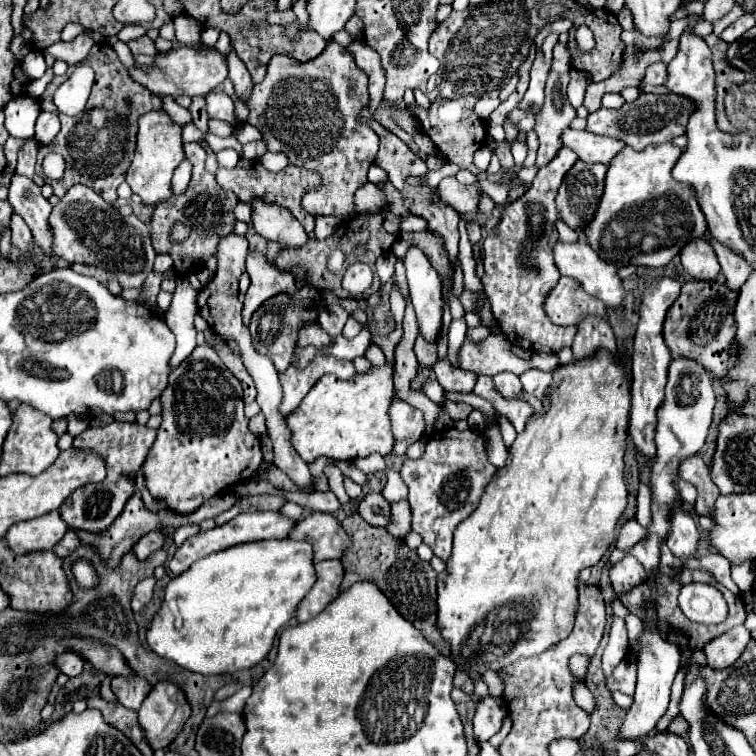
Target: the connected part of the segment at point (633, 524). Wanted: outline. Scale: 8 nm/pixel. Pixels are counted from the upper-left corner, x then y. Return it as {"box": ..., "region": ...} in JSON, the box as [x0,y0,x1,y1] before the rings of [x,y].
{"box":[617,518,647,548],"region":[[[629,518],[621,526],[621,532],[619,532],[619,538],[617,538],[617,546],[619,548],[629,548],[629,546],[637,544],[645,534],[647,534],[647,530],[643,530],[643,526],[635,518]]]}

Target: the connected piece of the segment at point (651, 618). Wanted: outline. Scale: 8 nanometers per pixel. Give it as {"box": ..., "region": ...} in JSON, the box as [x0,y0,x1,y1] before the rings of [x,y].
{"box":[619,610,681,738],"region":[[[647,610],[643,616],[643,630],[635,642],[631,642],[633,648],[637,648],[637,686],[635,686],[635,702],[631,710],[627,712],[619,732],[621,738],[637,738],[641,734],[647,734],[655,728],[657,720],[665,714],[669,704],[669,688],[675,680],[675,674],[681,664],[681,650],[673,642],[667,642],[661,638],[657,626],[655,626],[655,612]]]}

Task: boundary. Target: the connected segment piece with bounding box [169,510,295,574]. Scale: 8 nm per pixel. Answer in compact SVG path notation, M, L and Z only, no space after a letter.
M245 512L245 514L239 514L235 516L231 522L223 524L223 526L215 526L213 530L207 530L207 532L199 532L197 536L191 536L187 538L187 542L183 542L173 560L169 562L169 570L175 572L175 574L181 574L185 572L193 562L209 556L211 552L219 552L223 548L229 548L233 544L241 544L241 542L251 542L251 540L267 540L267 538L285 538L289 536L291 528L295 526L295 520L293 518L285 518L281 516L281 512Z

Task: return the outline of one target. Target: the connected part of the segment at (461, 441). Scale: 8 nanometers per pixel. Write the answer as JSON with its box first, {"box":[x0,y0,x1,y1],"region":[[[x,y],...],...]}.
{"box":[399,430,497,560],"region":[[[437,430],[427,442],[427,450],[421,458],[405,458],[399,474],[409,488],[407,500],[411,504],[411,530],[419,532],[423,542],[429,544],[441,560],[451,556],[453,530],[477,508],[481,494],[495,472],[497,468],[487,460],[483,436],[473,430]]]}

